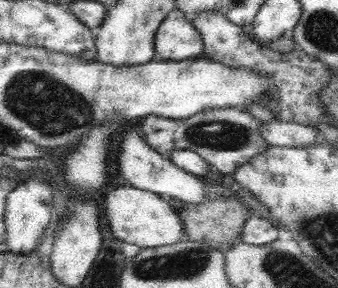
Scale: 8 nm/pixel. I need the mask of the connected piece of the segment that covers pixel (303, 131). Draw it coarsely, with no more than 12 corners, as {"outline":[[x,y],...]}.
{"outline":[[261,122],[261,140],[277,148],[317,144],[317,130],[293,122]]}

